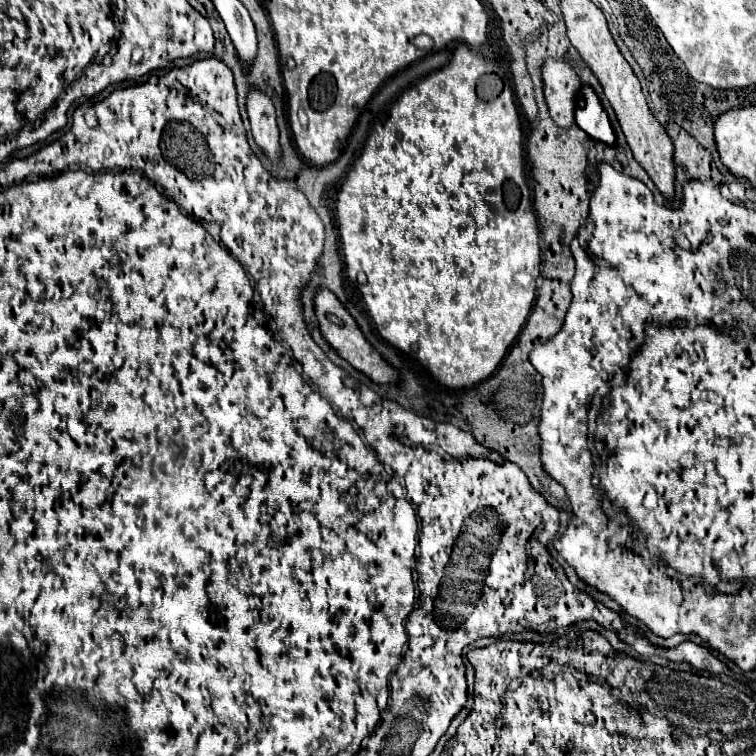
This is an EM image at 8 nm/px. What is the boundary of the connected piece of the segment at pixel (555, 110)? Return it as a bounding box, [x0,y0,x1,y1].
[543,60,581,130]

